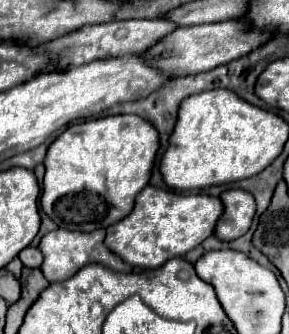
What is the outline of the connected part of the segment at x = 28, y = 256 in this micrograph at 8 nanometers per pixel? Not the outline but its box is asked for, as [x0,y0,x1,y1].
[18,246,42,268]

